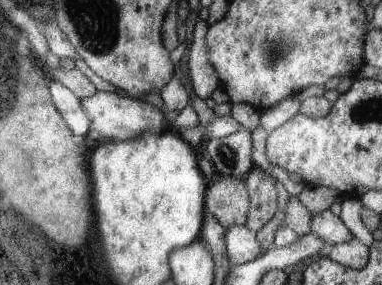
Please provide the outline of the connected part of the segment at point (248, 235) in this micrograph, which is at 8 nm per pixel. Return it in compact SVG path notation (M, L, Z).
M231 225L225 231L229 260L235 264L245 264L256 259L261 253L257 234L245 225Z

